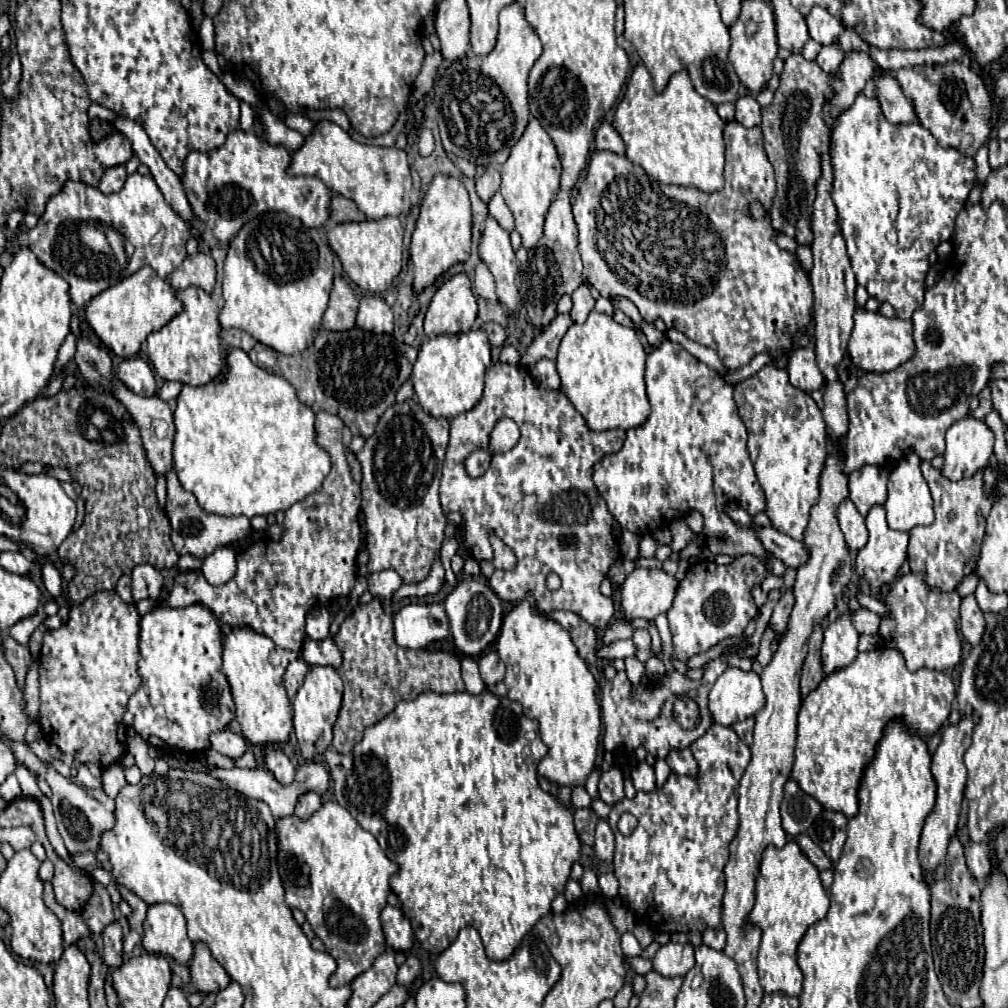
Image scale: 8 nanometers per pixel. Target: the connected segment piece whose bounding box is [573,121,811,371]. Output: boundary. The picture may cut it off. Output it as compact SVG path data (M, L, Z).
M729 121L727 127L725 127L725 143L727 143L725 187L719 193L717 191L715 193L703 193L703 191L697 191L697 189L683 189L683 187L677 187L677 185L661 185L659 181L651 179L643 171L643 167L631 163L625 155L617 155L617 153L611 153L611 151L595 151L591 161L589 161L587 175L585 175L581 187L575 195L573 215L575 215L575 225L577 225L579 255L583 259L583 277L589 285L593 285L607 299L613 299L615 295L631 299L637 305L641 317L647 323L661 317L667 327L675 327L681 333L685 333L689 339L713 349L719 355L719 359L723 361L723 365L727 369L735 371L735 369L741 369L741 367L749 365L749 361L759 353L767 353L767 355L771 355L771 359L779 359L781 355L787 355L793 349L793 335L799 329L805 329L811 323L811 281L809 281L809 275L803 271L797 255L781 249L773 241L773 235L777 231L771 225L771 217L765 215L765 219L755 221L751 217L745 217L745 213L743 213L743 207L751 201L759 201L765 207L765 211L769 211L771 203L773 203L773 197L775 197L775 175L773 175L773 167L771 167L771 163L765 155L765 149L763 149L761 127L747 129L737 121Z

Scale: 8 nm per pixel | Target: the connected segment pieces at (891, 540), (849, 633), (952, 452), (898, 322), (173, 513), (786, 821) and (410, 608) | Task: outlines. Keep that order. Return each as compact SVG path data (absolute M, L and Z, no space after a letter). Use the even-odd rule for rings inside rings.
M875 505L869 515L865 517L867 529L869 529L869 541L867 545L857 553L855 559L855 570L864 578L871 588L880 588L885 583L891 583L897 577L897 571L907 559L907 543L909 543L909 533L905 531L895 531L887 525L885 519L885 509L881 505Z
M851 611L841 613L825 631L821 657L823 657L823 671L829 675L839 667L847 667L857 657L857 641L859 633L851 621Z
M965 415L947 429L945 443L943 475L947 475L947 479L967 479L987 467L993 455L995 435L985 421Z
M857 309L855 311L855 327L849 339L849 349L847 349L853 365L857 369L865 371L893 371L899 365L907 363L915 355L915 343L913 343L913 323L903 321L899 317L885 317L875 311L865 311Z
M173 469L167 473L167 517L171 521L171 541L175 545L175 551L179 555L189 553L201 559L211 555L217 547L225 547L231 541L243 539L251 531L251 523L243 515L241 517L221 517L221 515L205 513L197 505L197 499L181 487Z
M793 779L787 781L785 797L781 803L781 817L783 817L783 829L791 837L805 833L821 811L823 807L811 795L807 795Z
M439 603L407 605L395 617L395 641L407 649L421 649L449 635L447 615Z

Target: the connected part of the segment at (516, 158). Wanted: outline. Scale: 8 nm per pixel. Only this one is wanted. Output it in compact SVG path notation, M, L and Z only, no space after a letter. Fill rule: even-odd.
M531 117L525 133L511 149L509 159L501 165L501 193L515 217L515 229L519 231L525 249L533 249L537 241L543 237L543 223L549 205L561 189L561 173L563 167L551 137L541 127L541 123L535 117Z

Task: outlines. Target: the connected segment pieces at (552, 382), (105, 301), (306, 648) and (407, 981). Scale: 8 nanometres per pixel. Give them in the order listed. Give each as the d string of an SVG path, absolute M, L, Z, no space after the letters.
M539 359L535 363L535 367L531 369L531 375L535 379L535 383L539 387L545 387L545 389L559 389L559 375L557 375L557 369L553 365L553 361L549 359Z
M141 267L135 275L95 295L95 299L91 299L85 309L85 319L95 335L105 343L105 347L109 347L115 355L127 359L139 353L141 343L147 339L149 333L159 331L179 311L183 311L183 305L175 297L171 285L165 279L159 279L159 275L151 271L151 267Z
M305 637L303 647L301 647L301 659L307 665L331 665L335 669L341 667L341 655L339 655L339 649L335 647L335 641L331 637L327 637L323 641Z
M409 955L407 961L399 967L399 973L397 973L397 985L403 985L403 987L411 985L413 979L415 979L419 973L421 973L421 963L419 963L419 959L413 957L413 955Z

